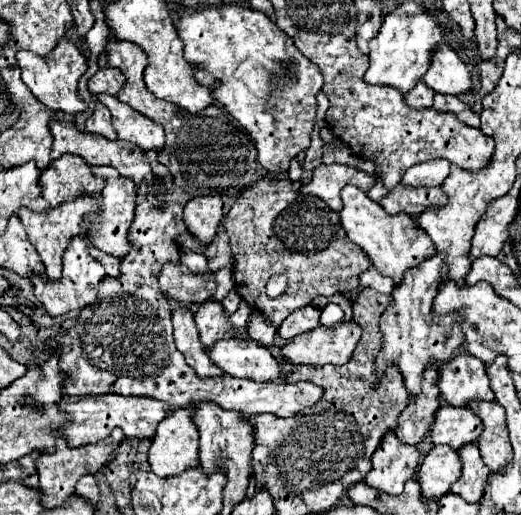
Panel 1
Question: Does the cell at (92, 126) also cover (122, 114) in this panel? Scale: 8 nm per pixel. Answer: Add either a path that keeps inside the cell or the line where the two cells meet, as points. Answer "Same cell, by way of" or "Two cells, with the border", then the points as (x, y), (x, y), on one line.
Two cells, with the border (96, 103), (101, 103), (103, 104), (103, 106), (106, 106), (109, 109), (109, 112), (112, 116), (112, 125), (114, 131), (117, 131), (118, 139)

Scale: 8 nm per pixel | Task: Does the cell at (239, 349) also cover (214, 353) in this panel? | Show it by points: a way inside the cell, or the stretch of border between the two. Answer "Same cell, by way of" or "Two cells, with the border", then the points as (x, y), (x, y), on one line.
Same cell, by way of (226, 355)

